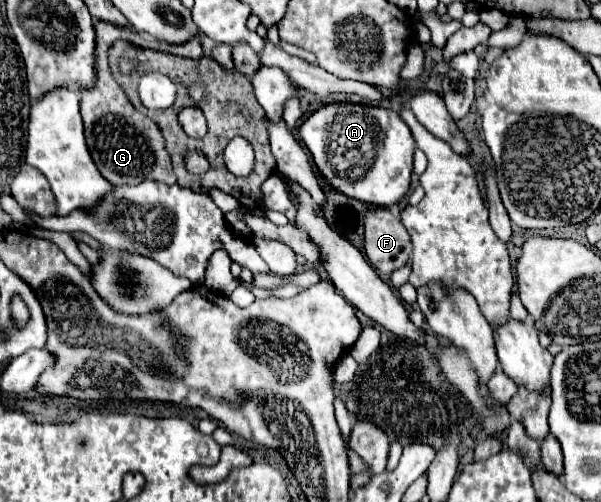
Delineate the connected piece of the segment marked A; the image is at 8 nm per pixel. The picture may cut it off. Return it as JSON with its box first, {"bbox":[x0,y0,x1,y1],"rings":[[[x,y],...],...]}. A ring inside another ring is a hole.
{"bbox":[297,104,415,208],"rings":[[[325,104],[297,128],[297,134],[301,142],[309,148],[323,180],[337,192],[375,208],[377,206],[389,208],[401,202],[409,192],[415,140],[397,112],[387,110],[383,106],[367,106],[367,104]]]}

